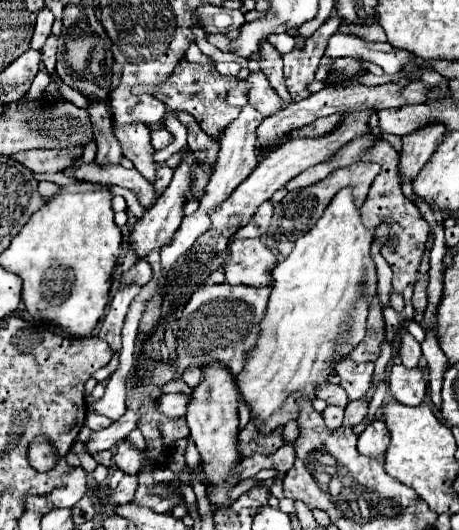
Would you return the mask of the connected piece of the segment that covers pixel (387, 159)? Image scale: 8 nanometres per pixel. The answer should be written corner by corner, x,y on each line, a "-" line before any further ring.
384,139
378,141
378,145
374,145
374,149
370,149
370,153
366,153
366,157
362,157
364,161
374,161
378,163
382,169
376,177
376,181
372,181
372,187
370,187
370,193
364,201
364,205
360,207
362,211
362,221
368,229
374,229
382,223
386,223
390,227
390,235
388,239
384,241
382,245
382,257
388,261
388,265
392,267
392,273
394,273
394,279
392,279
392,287
404,297
406,301
406,307
402,313
394,311
390,305
384,309
384,321
386,321
386,327
388,327
388,343
394,341
394,335
398,333
398,329
408,321
412,319
414,315
414,309
412,309
412,303
410,303
410,297
412,297
412,291
414,291
414,283
416,283
416,273
418,273
418,267
420,267
420,261
422,261
422,255
424,255
424,243
426,243
426,237
428,237
428,223
424,221
424,217
420,215
420,211
416,209
416,205
406,199
400,191
400,177
398,177
398,151
386,143

